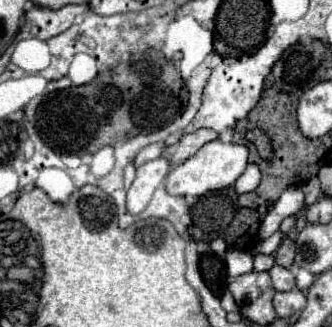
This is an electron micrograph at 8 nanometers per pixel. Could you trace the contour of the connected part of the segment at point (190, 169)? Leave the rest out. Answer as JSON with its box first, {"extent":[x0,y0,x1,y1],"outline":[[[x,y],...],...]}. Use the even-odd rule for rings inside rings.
{"extent":[167,140,249,196],"outline":[[[221,140],[207,142],[197,154],[193,154],[183,164],[175,166],[167,176],[167,192],[175,196],[203,196],[211,190],[229,188],[235,184],[235,180],[243,174],[247,168],[249,150],[243,144],[225,144]]]}

